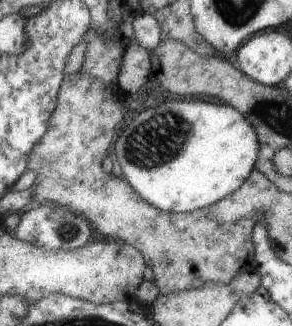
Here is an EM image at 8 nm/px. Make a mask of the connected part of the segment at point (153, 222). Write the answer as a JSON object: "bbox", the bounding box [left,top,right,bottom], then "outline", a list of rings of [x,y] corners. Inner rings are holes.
{"bbox":[28,71,257,294],"outline":[[[79,71],[63,80],[49,127],[28,155],[28,169],[31,169],[36,176],[34,184],[29,187],[34,192],[32,194],[34,204],[53,203],[67,211],[76,212],[90,222],[91,228],[96,228],[99,236],[116,238],[134,246],[143,254],[144,260],[152,269],[153,282],[159,294],[200,288],[204,282],[224,284],[231,282],[240,273],[253,271],[257,265],[254,260],[255,242],[251,238],[255,225],[253,220],[244,218],[234,220],[230,224],[218,224],[212,218],[208,218],[206,209],[166,214],[144,203],[143,198],[126,181],[112,173],[104,172],[102,160],[114,140],[116,126],[124,113],[122,98],[120,94],[106,90],[97,79],[82,76]]]}

